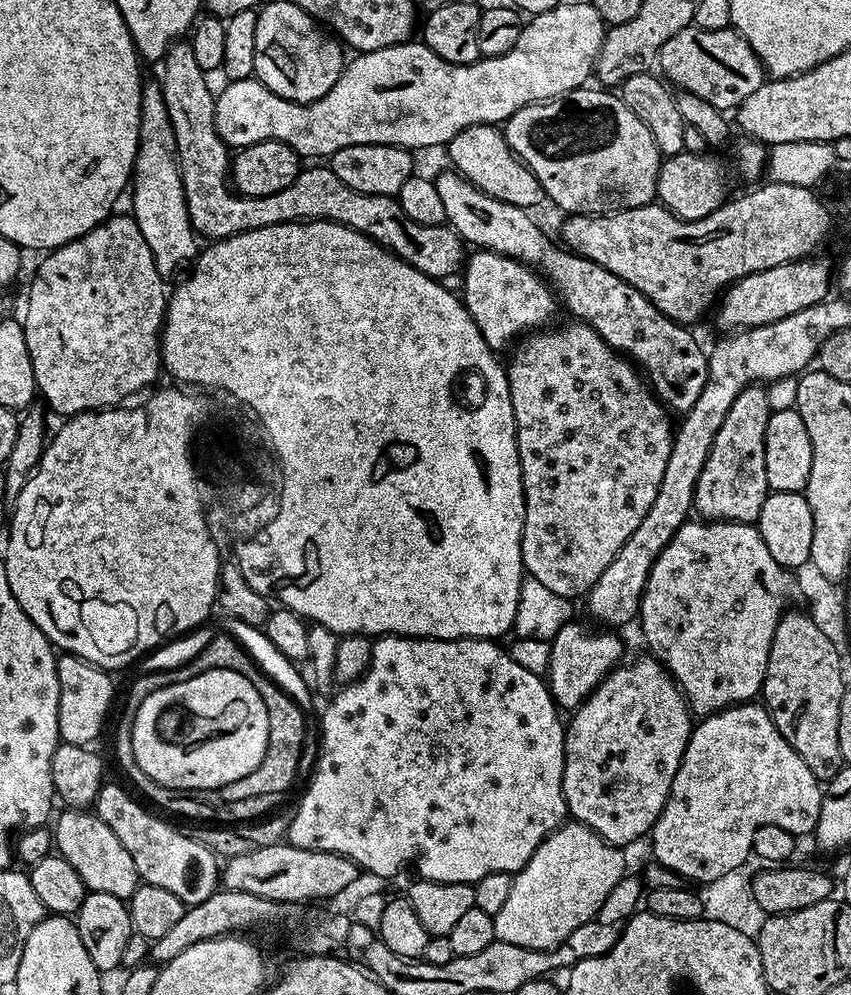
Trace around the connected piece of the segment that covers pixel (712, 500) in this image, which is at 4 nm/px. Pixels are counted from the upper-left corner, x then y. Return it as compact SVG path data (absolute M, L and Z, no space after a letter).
M764 386L742 390L742 394L734 398L730 410L726 410L726 419L714 438L696 487L694 508L705 521L729 520L735 524L756 524L759 521L762 502L766 502L770 491L764 443L766 422L772 413L768 389Z

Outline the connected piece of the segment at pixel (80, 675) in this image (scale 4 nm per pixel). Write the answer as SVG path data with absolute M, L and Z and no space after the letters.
M71 654L57 659L58 670L58 730L63 743L74 746L92 746L99 738L104 723L108 720L108 711L112 708L112 680L107 671L95 668L90 662Z

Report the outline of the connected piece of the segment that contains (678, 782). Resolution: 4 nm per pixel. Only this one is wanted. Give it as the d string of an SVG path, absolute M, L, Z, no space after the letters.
M763 703L729 704L693 727L666 806L650 833L651 855L685 881L697 880L697 885L704 885L730 870L745 867L752 856L754 830L762 826L782 826L782 830L790 830L798 838L804 838L807 832L815 833L823 796L821 781L810 774L810 766L782 738Z

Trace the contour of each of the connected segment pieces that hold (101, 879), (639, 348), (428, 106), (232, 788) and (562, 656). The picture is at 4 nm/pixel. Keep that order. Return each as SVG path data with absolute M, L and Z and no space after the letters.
M64 810L64 813L60 817L58 816L55 817L56 824L54 820L55 851L64 856L66 862L70 862L70 866L74 866L74 870L78 870L85 889L88 892L114 894L114 898L128 901L142 881L134 866L134 858L126 851L126 846L122 846L122 842L118 842L118 834L114 834L114 830L110 830L110 826L106 826L106 822L102 822L99 816L88 810Z
M447 171L435 173L434 179L438 186L438 194L442 197L442 207L446 209L447 227L458 233L465 245L476 250L512 256L520 263L527 264L547 281L559 303L563 307L565 304L576 315L573 317L577 321L590 325L610 347L639 365L643 375L650 381L652 391L673 413L683 414L692 409L694 402L698 402L698 394L702 394L708 381L708 352L700 349L699 342L688 333L691 331L685 325L666 318L666 314L659 312L654 302L647 300L638 290L634 290L630 282L622 282L618 274L610 274L610 270L598 266L598 262L590 262L590 258L569 252L559 243L552 244L551 238L536 225L536 220L532 217L535 215L529 209L510 206L510 202L490 198L490 194L478 190L459 172Z
M561 2L554 10L546 10L542 14L531 17L521 27L518 34L518 42L514 42L514 50L510 50L501 56L485 56L475 60L473 64L451 64L442 58L438 58L438 54L434 54L434 50L430 50L422 42L405 42L395 44L389 48L382 50L374 50L373 52L361 52L353 55L345 63L344 69L340 72L338 82L334 82L334 86L330 86L330 90L322 98L318 98L309 104L299 104L293 100L282 98L278 94L274 94L269 90L261 80L249 78L246 80L233 80L225 83L225 88L219 89L216 96L216 109L214 110L214 122L218 134L228 145L229 149L239 150L246 146L254 146L258 142L266 142L267 140L277 140L278 142L286 142L286 146L290 146L301 158L308 156L324 156L331 158L338 150L342 150L346 146L366 146L367 144L385 144L386 146L394 146L395 148L406 148L409 150L417 150L416 148L436 148L446 146L454 138L454 134L458 134L462 130L466 130L466 126L474 126L475 124L494 124L503 125L518 110L522 110L528 104L539 104L542 100L553 100L556 96L565 96L567 92L573 92L575 88L587 85L590 77L593 75L596 59L600 53L600 47L604 41L604 33L606 25L604 20L598 14L598 10L594 10L591 2L584 4L568 4Z
M216 636L208 640L185 664L177 668L164 668L161 672L148 672L140 676L128 688L128 701L124 708L128 714L135 714L138 706L154 690L162 690L162 686L174 686L174 682L186 682L186 678L202 674L206 670L234 670L242 674L258 690L262 702L266 706L266 718L268 719L268 745L262 762L258 762L258 770L254 770L246 778L238 778L238 782L230 782L218 790L221 805L227 806L238 802L242 798L251 798L261 794L284 794L296 780L300 772L300 759L304 756L304 739L308 736L308 724L304 721L305 709L294 702L294 698L288 696L283 687L280 688L256 665L256 660L235 640L232 636Z
M566 623L562 630L558 630L558 634L550 641L549 648L552 649L548 652L548 691L557 705L567 710L576 709L612 673L613 668L621 663L620 655L624 652L623 642L612 633L615 631L587 628L584 624L576 623Z

